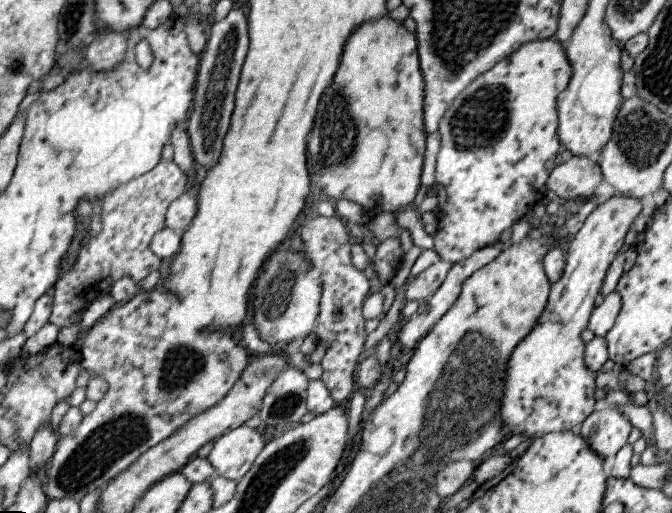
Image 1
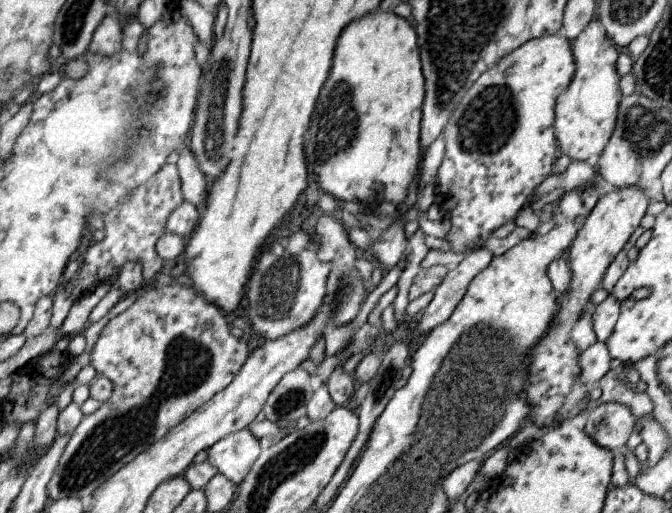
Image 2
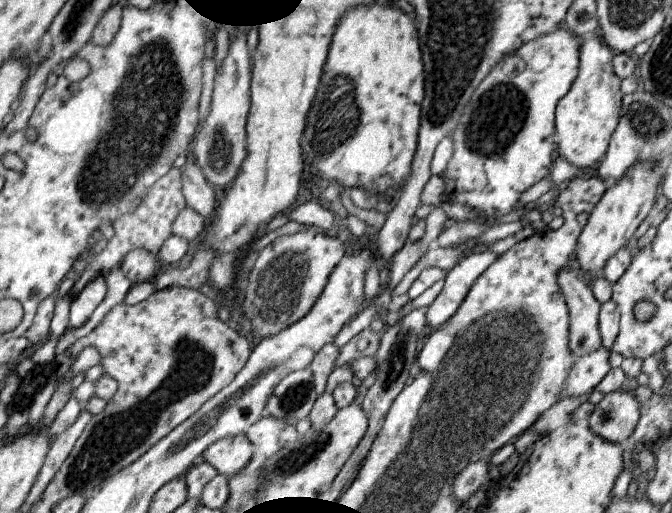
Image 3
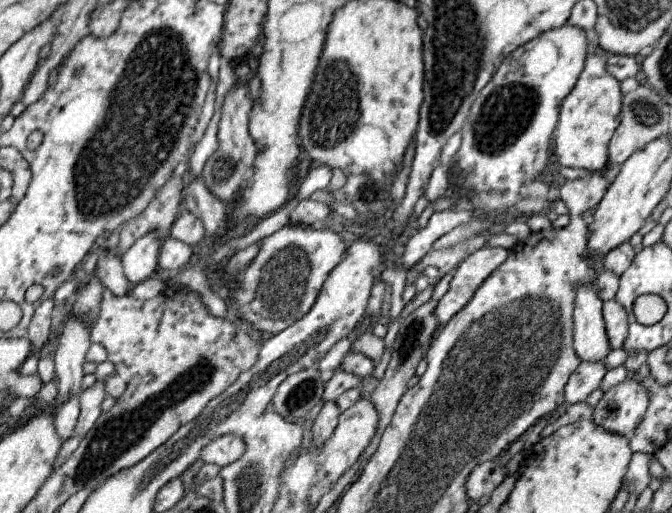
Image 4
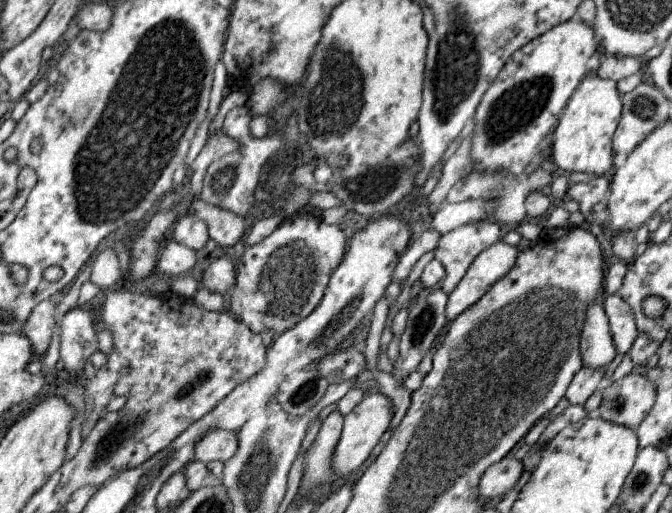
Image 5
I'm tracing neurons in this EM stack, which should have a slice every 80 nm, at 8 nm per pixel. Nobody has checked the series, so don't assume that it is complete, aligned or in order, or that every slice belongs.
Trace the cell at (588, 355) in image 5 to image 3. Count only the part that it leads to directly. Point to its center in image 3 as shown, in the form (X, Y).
(584, 339)

